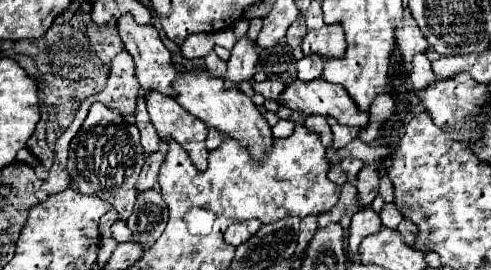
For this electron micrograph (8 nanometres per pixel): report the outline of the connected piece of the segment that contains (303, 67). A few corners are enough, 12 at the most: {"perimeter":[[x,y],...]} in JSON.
{"perimeter":[[304,56],[298,60],[298,78],[322,76],[322,58]]}

